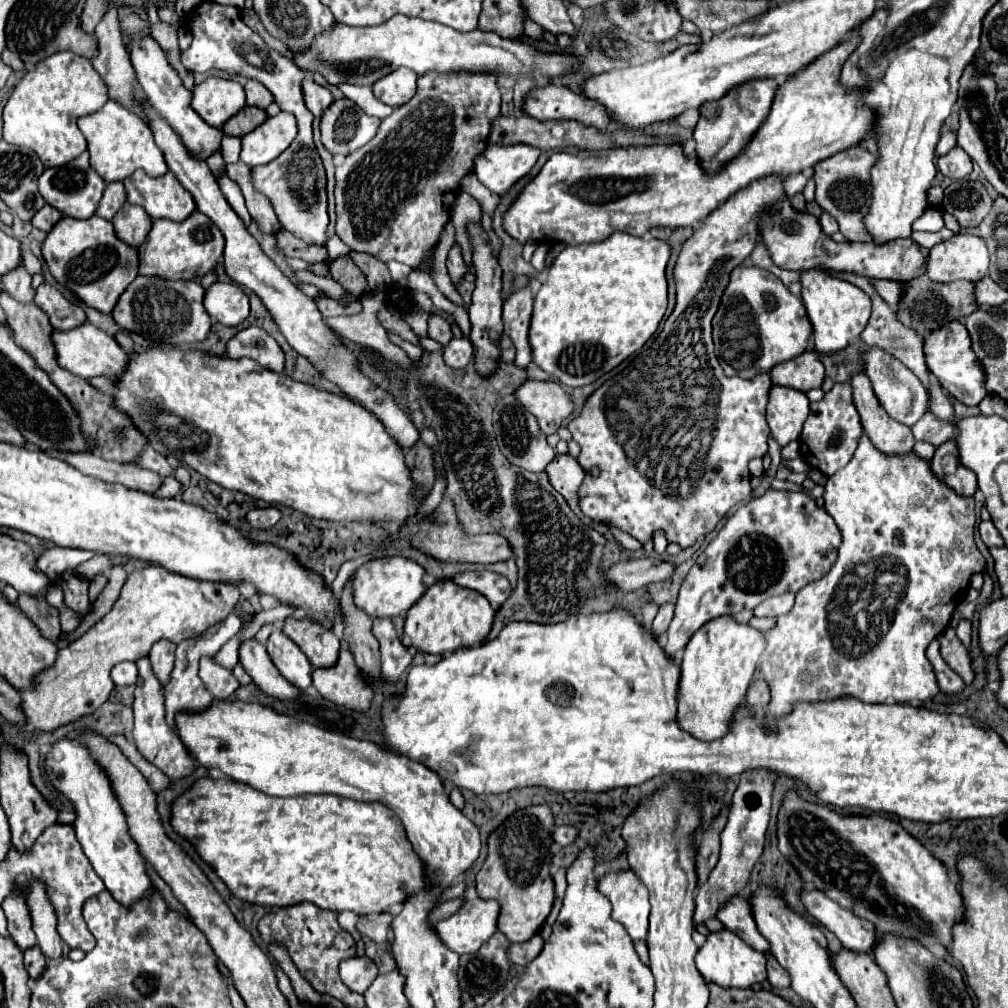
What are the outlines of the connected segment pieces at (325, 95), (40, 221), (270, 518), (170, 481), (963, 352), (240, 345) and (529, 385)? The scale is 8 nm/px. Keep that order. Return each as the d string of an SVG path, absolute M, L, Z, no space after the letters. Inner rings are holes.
M310 76L304 78L304 82L302 82L302 92L304 92L306 108L308 108L314 116L318 116L318 118L320 118L322 112L334 102L332 92L330 92L326 86L316 84Z
M44 206L42 210L38 210L36 212L36 216L32 218L32 224L36 226L36 228L40 228L40 230L44 230L44 232L50 232L52 230L52 226L58 222L62 218L62 214L58 212L58 210L54 210L52 206Z
M256 508L246 514L246 522L256 530L268 530L280 520L280 512L276 508Z
M174 476L163 479L162 486L155 492L157 498L174 498L180 494L182 485Z
M950 322L950 326L942 326L942 330L934 330L934 334L928 334L924 342L924 358L928 370L940 380L940 386L958 402L976 406L986 396L984 370L970 348L970 336L962 322Z
M248 326L246 330L240 330L232 340L228 340L226 354L228 358L234 358L234 360L240 360L240 358L256 360L260 366L272 372L284 370L282 348L270 334L266 334L258 326Z
M526 380L514 390L514 398L538 418L536 422L544 434L554 434L574 408L570 396L556 382Z

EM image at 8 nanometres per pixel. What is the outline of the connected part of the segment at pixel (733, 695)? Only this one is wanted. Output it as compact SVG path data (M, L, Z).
M720 616L706 622L686 644L680 664L678 724L700 740L716 740L728 732L728 722L744 704L758 658L766 648L762 630L736 622L732 616Z

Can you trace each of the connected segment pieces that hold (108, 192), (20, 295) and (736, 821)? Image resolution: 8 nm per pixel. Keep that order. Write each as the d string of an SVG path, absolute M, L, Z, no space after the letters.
M112 182L112 184L108 184L106 190L104 190L104 196L102 196L100 204L98 204L96 216L106 218L106 220L112 220L114 214L122 208L124 202L126 202L124 184L122 184L122 182Z
M24 266L18 268L18 272L12 272L12 274L6 274L2 278L2 290L6 294L10 294L16 302L22 302L22 304L30 304L34 300L34 290L30 286L30 274L24 270Z
M748 770L740 776L738 788L734 792L736 806L730 808L728 824L722 830L722 848L720 848L720 860L716 868L712 870L710 878L700 886L700 892L696 896L696 910L694 910L694 922L700 926L708 918L716 918L718 910L728 902L732 896L742 892L746 888L750 870L764 848L764 834L770 820L770 796L772 796L772 782L774 776L766 770Z

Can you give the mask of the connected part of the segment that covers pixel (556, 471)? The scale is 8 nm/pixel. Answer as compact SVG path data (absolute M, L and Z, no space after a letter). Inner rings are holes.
M556 454L556 458L546 468L546 474L554 490L558 490L566 498L574 514L582 514L578 506L578 488L584 480L584 470L578 464L578 460L572 458L570 454Z

